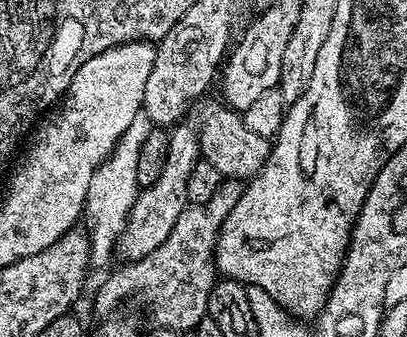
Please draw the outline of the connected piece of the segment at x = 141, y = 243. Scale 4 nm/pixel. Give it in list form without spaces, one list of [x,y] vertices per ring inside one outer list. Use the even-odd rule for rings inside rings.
[[[186,122],[179,123],[170,132],[168,162],[164,166],[164,171],[150,188],[139,191],[136,202],[128,214],[128,222],[120,234],[116,249],[117,255],[123,256],[121,258],[123,261],[139,260],[152,254],[152,250],[156,250],[156,246],[160,246],[160,242],[164,242],[168,234],[172,234],[172,226],[176,226],[176,218],[180,218],[182,211],[188,207],[186,199],[188,174],[192,174],[192,166],[196,166],[199,159],[197,127],[190,125],[189,128]]]

